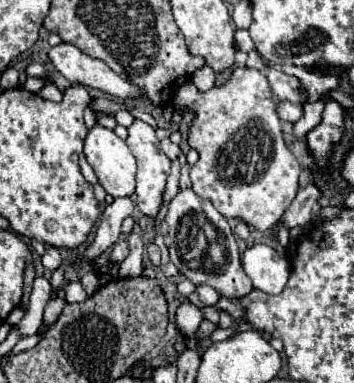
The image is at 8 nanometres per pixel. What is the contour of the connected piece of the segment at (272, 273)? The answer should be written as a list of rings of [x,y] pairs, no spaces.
[[[265,243],[247,247],[241,261],[255,289],[261,289],[263,293],[271,293],[271,295],[283,291],[289,279],[289,261],[281,257],[273,247]]]

